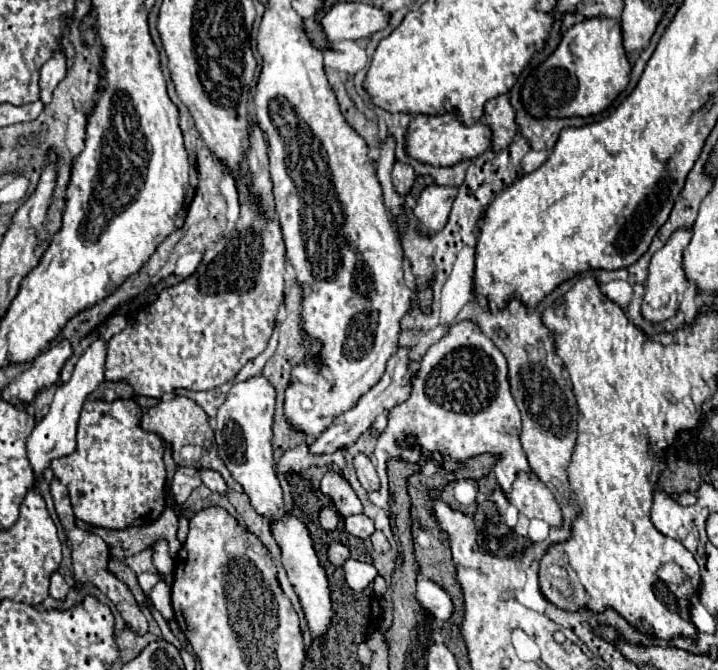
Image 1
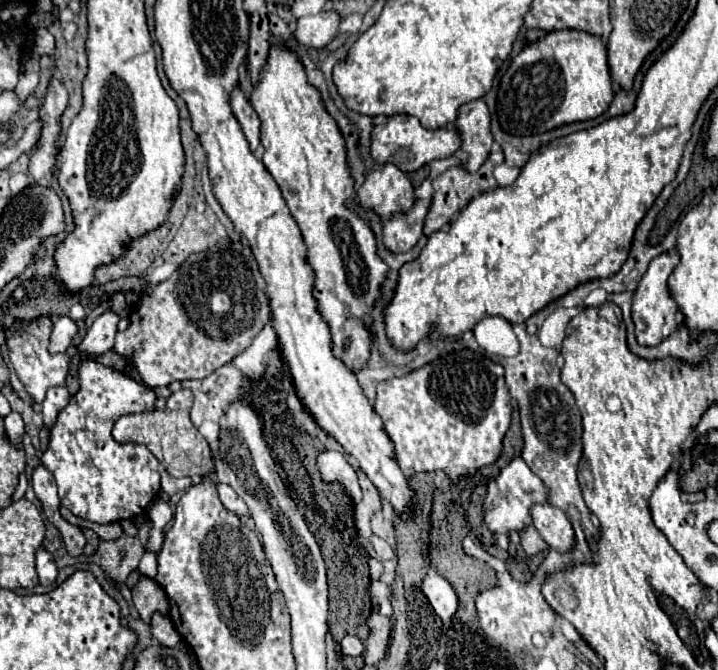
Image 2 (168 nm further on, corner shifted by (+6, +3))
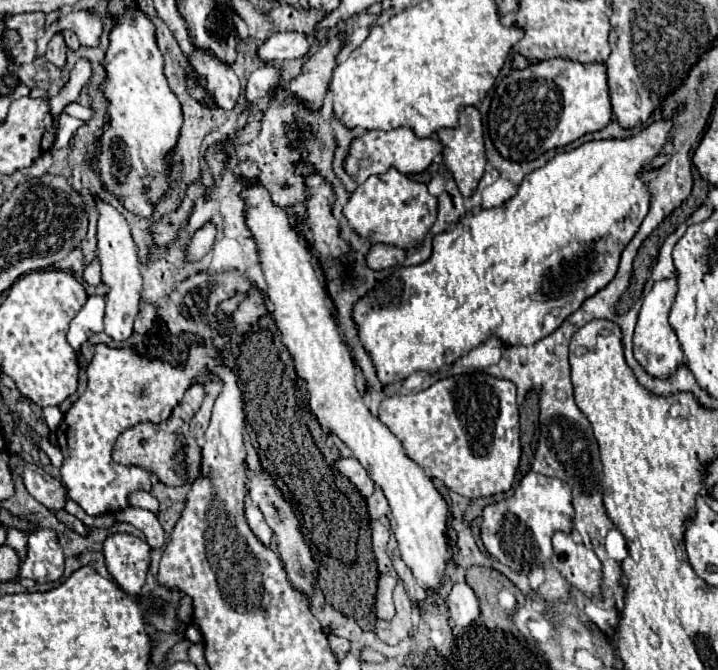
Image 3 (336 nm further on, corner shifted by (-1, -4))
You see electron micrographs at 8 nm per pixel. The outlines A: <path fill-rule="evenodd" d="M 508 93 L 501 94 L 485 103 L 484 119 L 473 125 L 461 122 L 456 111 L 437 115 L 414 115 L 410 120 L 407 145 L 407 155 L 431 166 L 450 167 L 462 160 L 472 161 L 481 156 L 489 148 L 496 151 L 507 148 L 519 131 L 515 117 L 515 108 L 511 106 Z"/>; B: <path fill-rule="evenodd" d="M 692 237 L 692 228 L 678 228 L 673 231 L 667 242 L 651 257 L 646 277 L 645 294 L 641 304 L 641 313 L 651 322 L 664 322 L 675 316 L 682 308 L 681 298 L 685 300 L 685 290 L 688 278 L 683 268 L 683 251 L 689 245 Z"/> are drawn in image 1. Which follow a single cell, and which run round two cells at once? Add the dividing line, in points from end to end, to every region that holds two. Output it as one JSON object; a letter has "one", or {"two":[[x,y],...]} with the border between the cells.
{"A":{"two":[[482,120],[492,131],[492,147]]},"B":"one"}

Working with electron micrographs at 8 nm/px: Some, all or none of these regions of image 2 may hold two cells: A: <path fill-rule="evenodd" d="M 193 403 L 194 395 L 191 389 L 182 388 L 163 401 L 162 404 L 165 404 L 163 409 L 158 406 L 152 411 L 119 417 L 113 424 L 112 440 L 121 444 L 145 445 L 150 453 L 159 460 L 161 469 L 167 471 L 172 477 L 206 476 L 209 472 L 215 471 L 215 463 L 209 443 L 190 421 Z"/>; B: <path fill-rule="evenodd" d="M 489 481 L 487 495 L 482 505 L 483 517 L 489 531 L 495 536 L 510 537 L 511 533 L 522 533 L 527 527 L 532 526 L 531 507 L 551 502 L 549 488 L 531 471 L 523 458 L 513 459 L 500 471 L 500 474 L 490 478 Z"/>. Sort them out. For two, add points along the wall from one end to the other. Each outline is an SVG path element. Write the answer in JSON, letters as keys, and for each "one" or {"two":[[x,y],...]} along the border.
{"A":"one","B":"one"}

